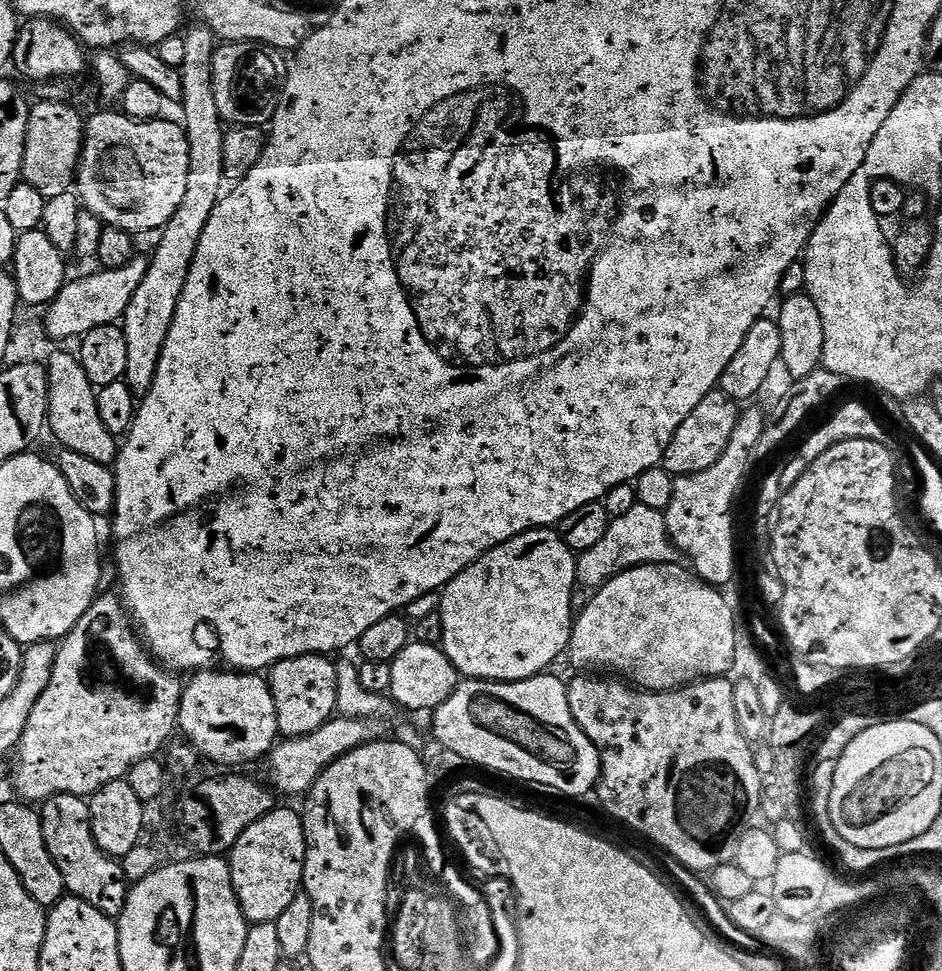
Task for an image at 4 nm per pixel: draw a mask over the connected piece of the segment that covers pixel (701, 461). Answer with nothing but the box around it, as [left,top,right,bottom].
[662,390,741,478]

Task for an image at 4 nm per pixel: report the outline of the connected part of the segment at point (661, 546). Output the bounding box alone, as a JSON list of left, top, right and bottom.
[576,504,676,590]

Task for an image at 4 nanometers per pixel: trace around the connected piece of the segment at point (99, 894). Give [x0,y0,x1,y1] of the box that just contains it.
[39,794,130,918]

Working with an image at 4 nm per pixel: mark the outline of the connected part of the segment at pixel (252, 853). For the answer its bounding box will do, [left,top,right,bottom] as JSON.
[230,806,306,924]

